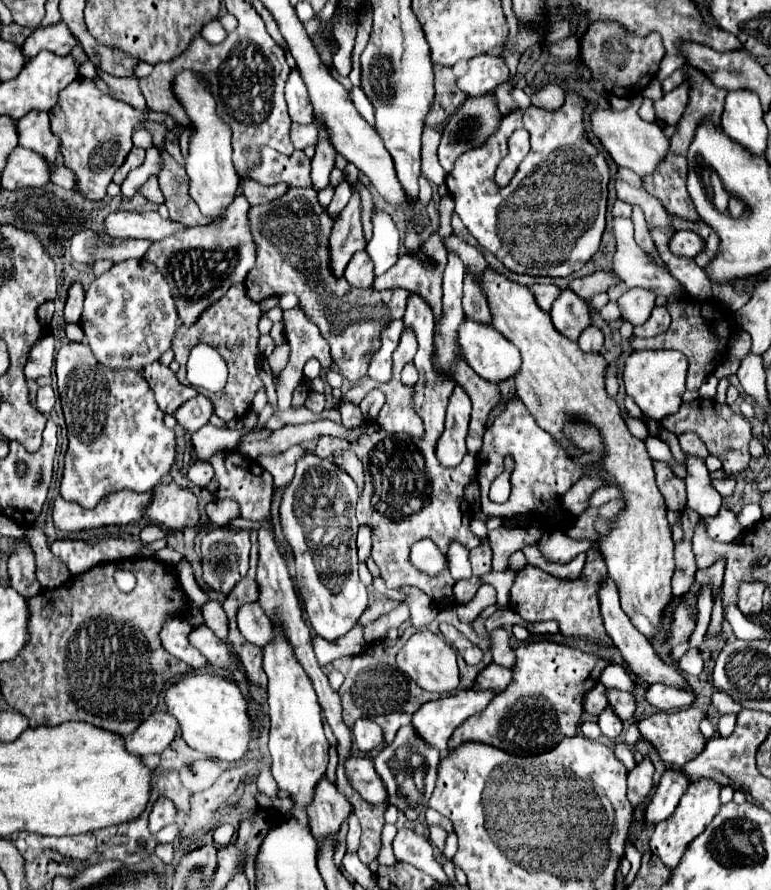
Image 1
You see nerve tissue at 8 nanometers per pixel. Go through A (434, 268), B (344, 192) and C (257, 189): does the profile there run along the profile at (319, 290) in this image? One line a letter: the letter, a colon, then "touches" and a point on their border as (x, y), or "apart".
A: touches (390, 288)
B: touches (329, 213)
C: touches (271, 200)

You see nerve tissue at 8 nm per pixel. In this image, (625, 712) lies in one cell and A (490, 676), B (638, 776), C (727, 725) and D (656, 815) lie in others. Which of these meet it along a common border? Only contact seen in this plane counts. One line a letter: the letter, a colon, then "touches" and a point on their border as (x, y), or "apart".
A: apart
B: apart
C: apart
D: apart

